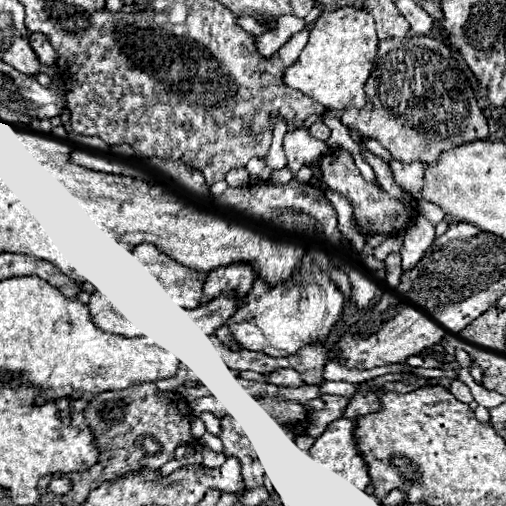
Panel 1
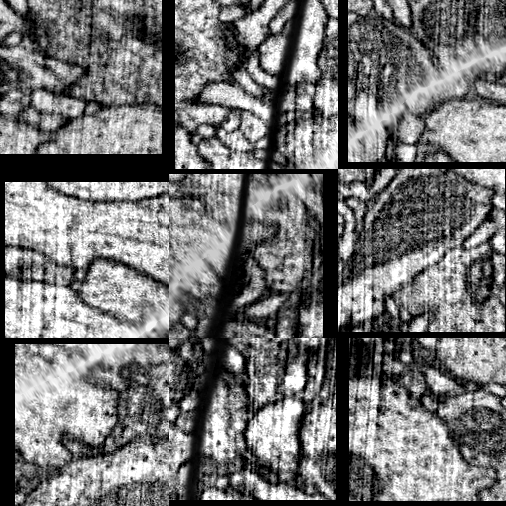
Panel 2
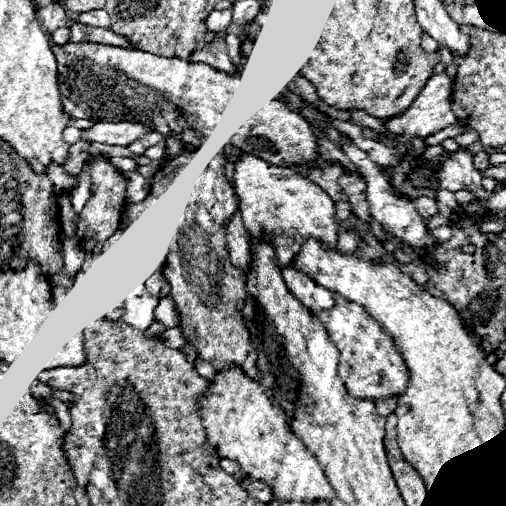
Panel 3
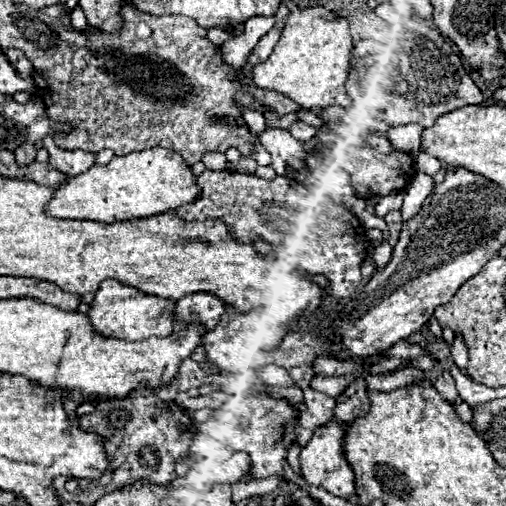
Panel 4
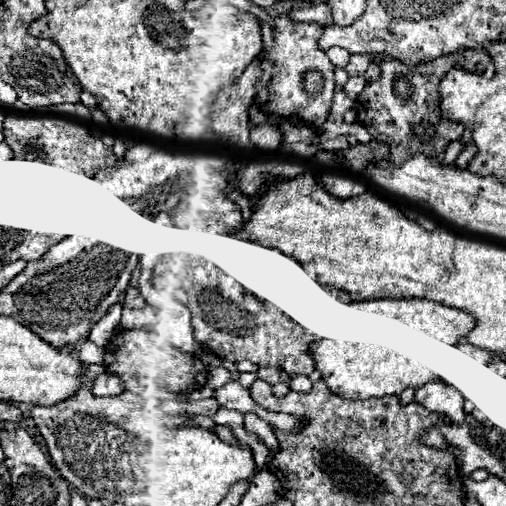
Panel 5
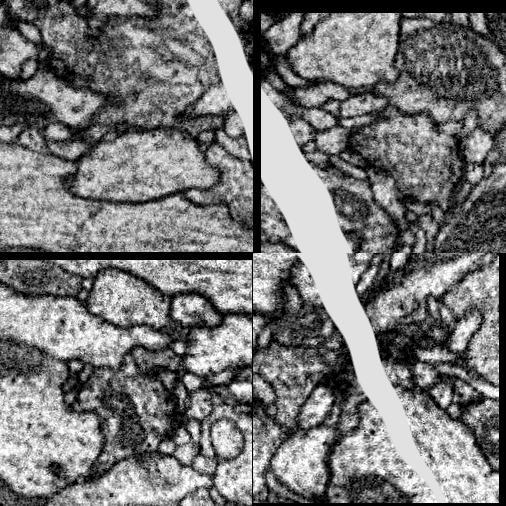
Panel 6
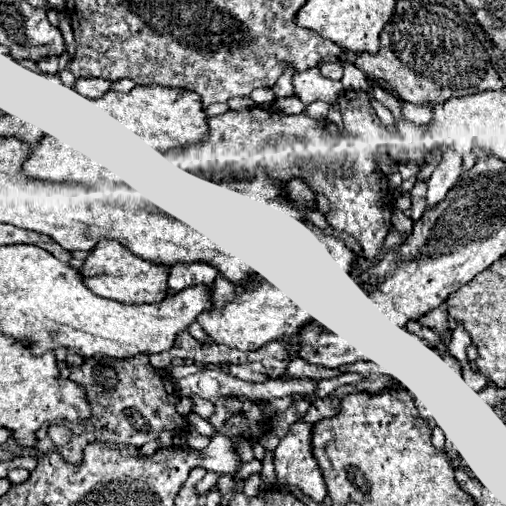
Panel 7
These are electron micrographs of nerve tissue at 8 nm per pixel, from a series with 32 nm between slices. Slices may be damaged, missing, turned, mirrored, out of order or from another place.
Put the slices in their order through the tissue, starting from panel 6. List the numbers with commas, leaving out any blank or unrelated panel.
6, 2, 5, 4, 1, 7, 3

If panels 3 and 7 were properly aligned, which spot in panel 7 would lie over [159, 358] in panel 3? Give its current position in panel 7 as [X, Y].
[253, 79]

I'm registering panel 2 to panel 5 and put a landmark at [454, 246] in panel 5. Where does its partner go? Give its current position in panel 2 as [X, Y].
[70, 244]

